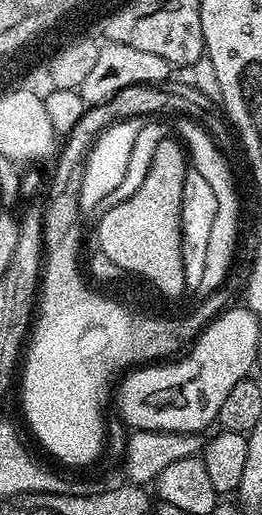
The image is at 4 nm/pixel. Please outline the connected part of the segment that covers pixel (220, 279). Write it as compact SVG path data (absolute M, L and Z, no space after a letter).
M181 116L173 123L175 123L175 136L183 143L188 152L191 168L200 173L203 178L206 178L208 185L211 186L216 196L217 213L207 246L203 278L201 278L198 289L194 292L197 298L205 299L225 284L233 268L234 255L236 259L240 245L240 230L238 231L238 215L240 213L238 202L240 202L240 196L237 192L235 177L232 174L229 161L215 144L207 129L198 121L189 119L187 116Z

